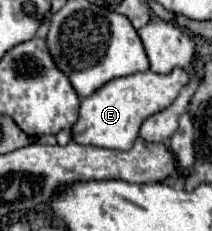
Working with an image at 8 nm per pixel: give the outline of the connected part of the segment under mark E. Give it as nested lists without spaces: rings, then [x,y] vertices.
[[[174,69],[168,75],[158,75],[152,71],[134,73],[118,77],[102,85],[92,95],[80,99],[78,119],[72,125],[72,141],[80,145],[94,145],[106,149],[130,149],[138,137],[140,125],[150,115],[166,109],[180,93],[180,87],[188,83],[188,73],[184,69]]]

